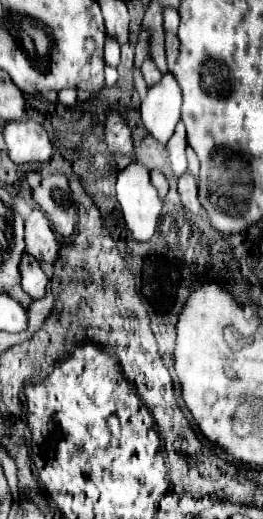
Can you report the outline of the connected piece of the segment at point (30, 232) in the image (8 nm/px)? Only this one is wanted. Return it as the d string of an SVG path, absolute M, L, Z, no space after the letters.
M33 209L25 219L25 253L31 253L41 265L51 265L57 259L57 251L59 245L47 217L39 209Z

